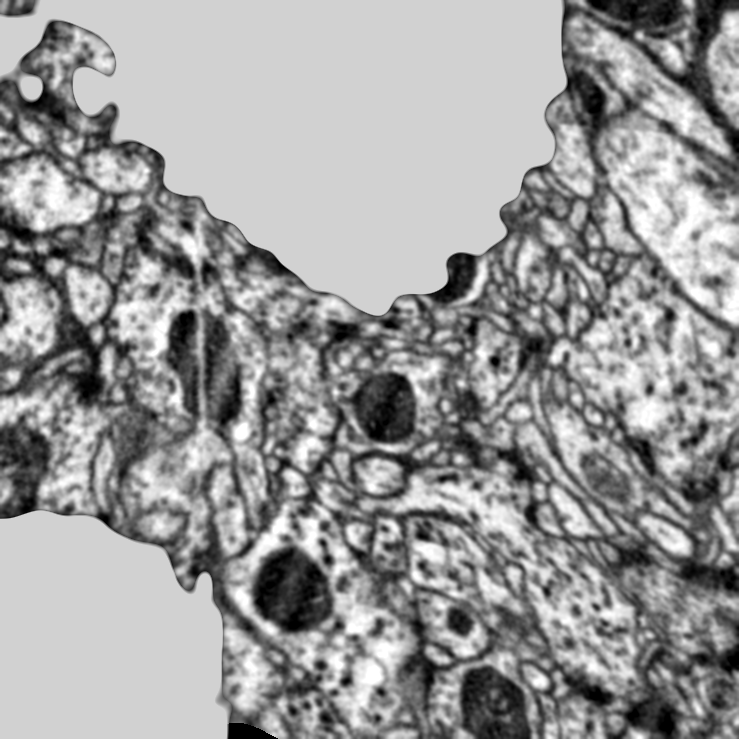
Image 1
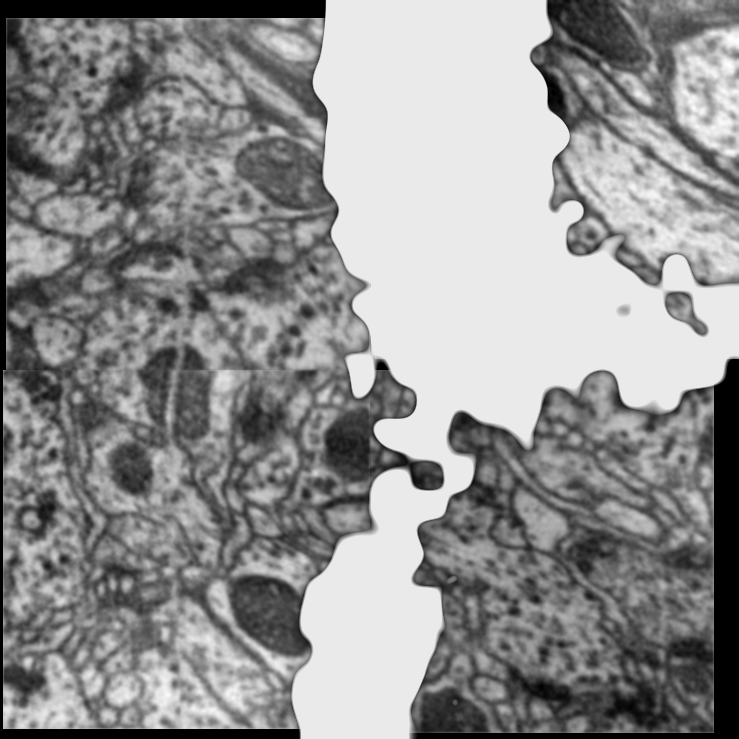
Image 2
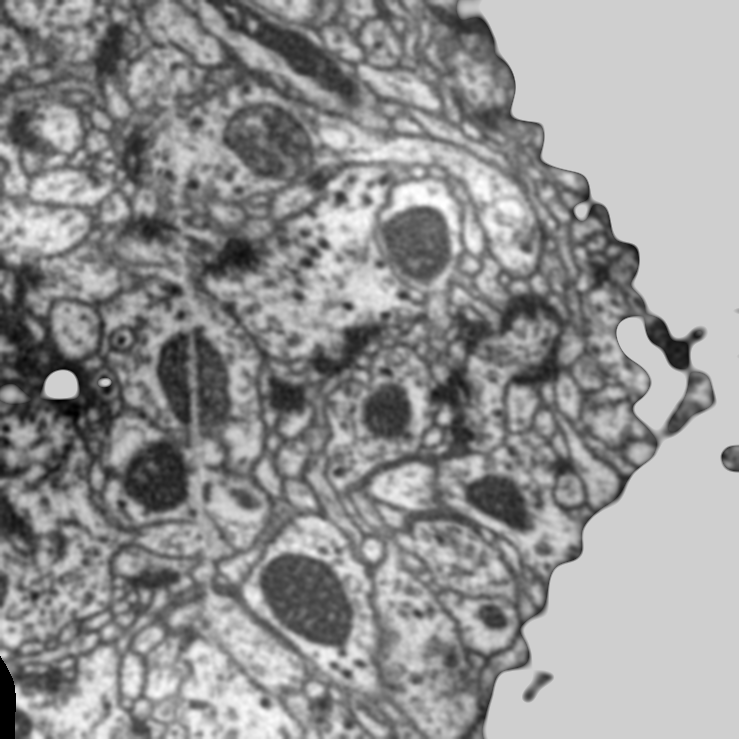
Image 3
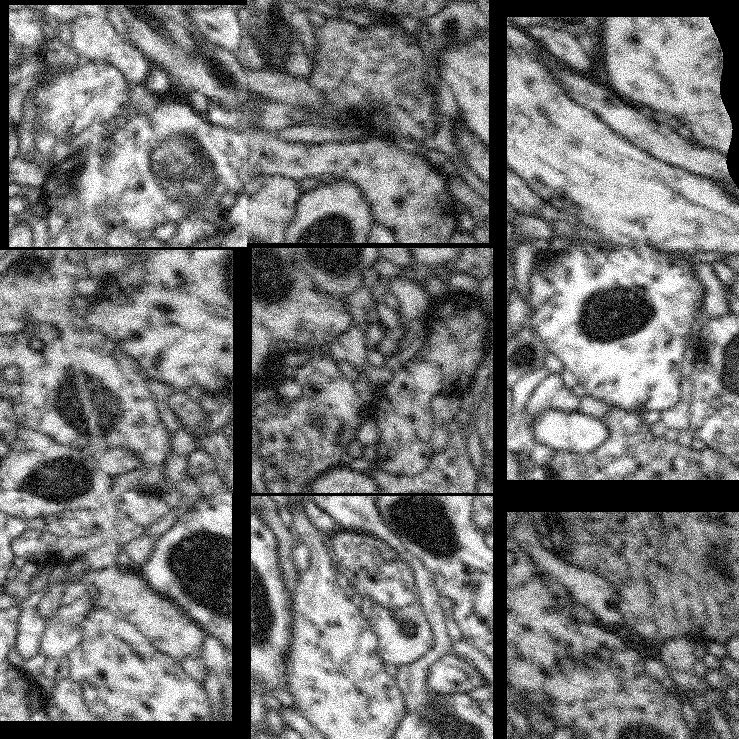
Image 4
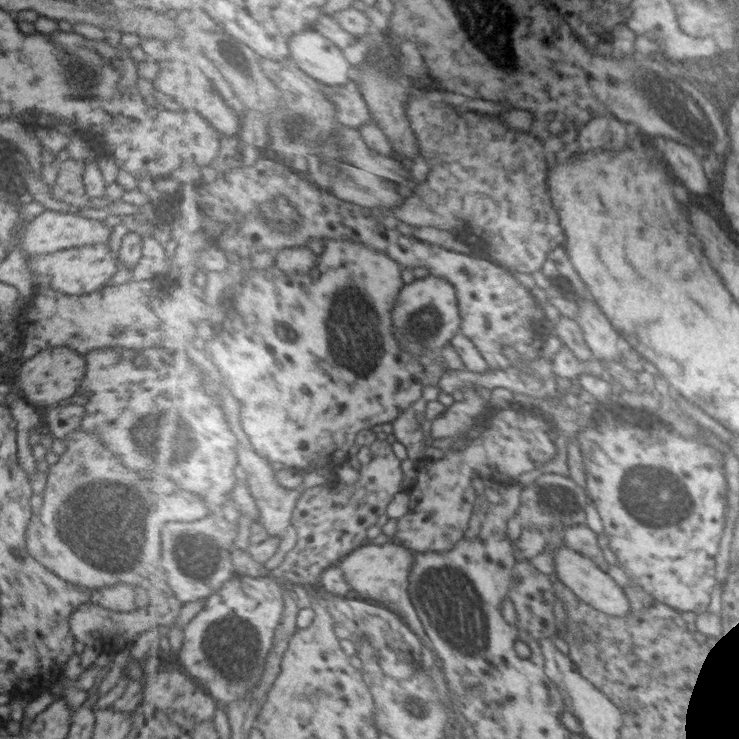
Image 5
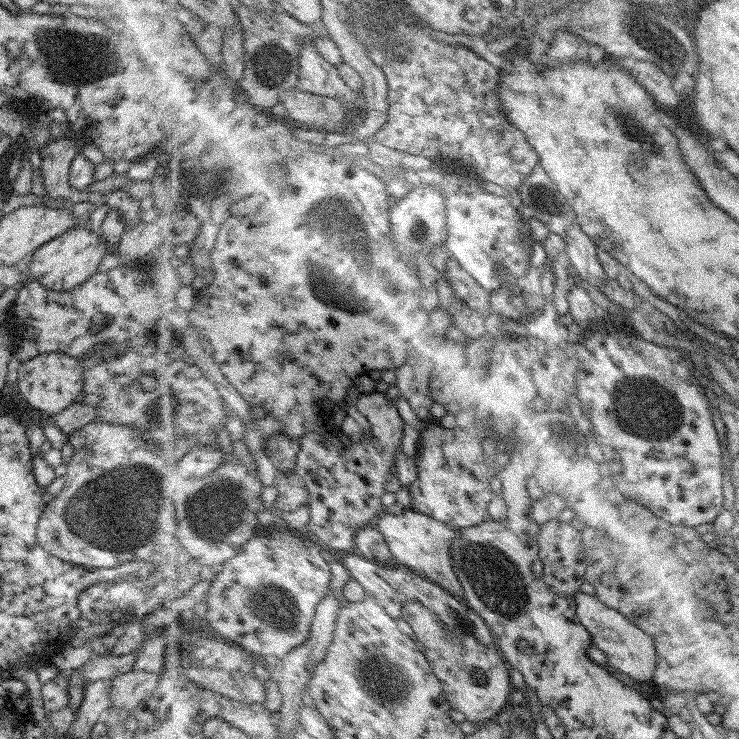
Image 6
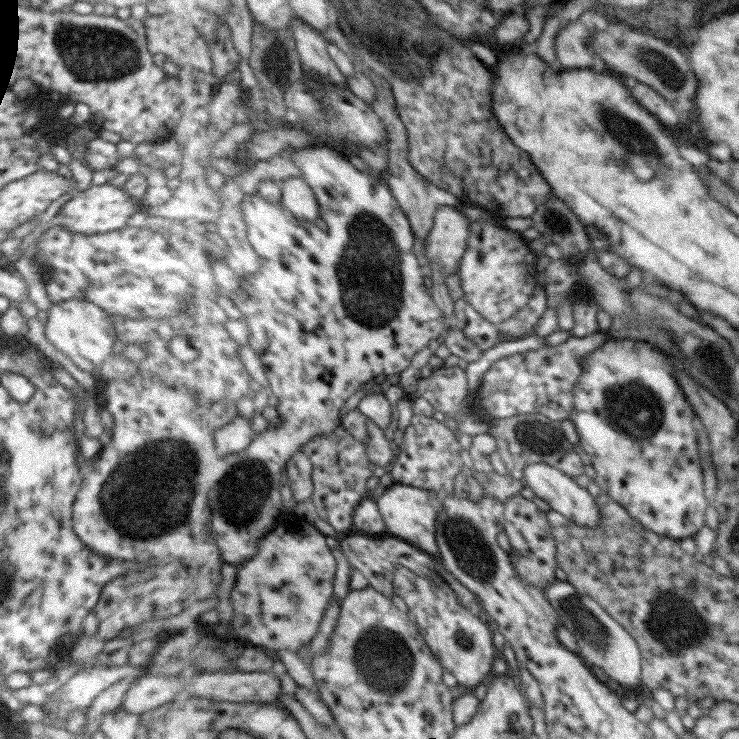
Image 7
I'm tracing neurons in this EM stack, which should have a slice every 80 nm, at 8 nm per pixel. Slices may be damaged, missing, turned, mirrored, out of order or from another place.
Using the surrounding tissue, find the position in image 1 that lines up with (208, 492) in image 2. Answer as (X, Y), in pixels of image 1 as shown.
(242, 460)

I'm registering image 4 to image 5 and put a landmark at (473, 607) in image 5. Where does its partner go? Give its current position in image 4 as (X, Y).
(445, 521)

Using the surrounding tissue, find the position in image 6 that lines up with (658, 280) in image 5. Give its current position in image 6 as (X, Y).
(631, 188)

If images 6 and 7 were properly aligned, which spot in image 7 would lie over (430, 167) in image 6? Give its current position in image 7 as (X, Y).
(448, 198)

